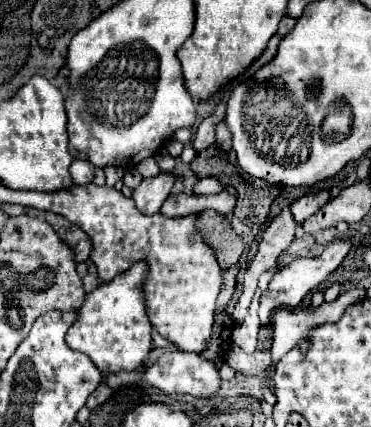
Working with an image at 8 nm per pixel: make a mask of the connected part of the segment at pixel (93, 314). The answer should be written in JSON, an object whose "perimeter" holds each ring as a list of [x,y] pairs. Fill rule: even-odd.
{"perimeter":[[[136,264],[130,272],[118,274],[112,282],[100,284],[86,294],[78,318],[66,332],[66,344],[72,350],[86,354],[102,374],[118,374],[122,370],[138,370],[152,348],[150,330],[146,320],[146,306],[142,300],[142,280],[146,278],[146,264]]]}

